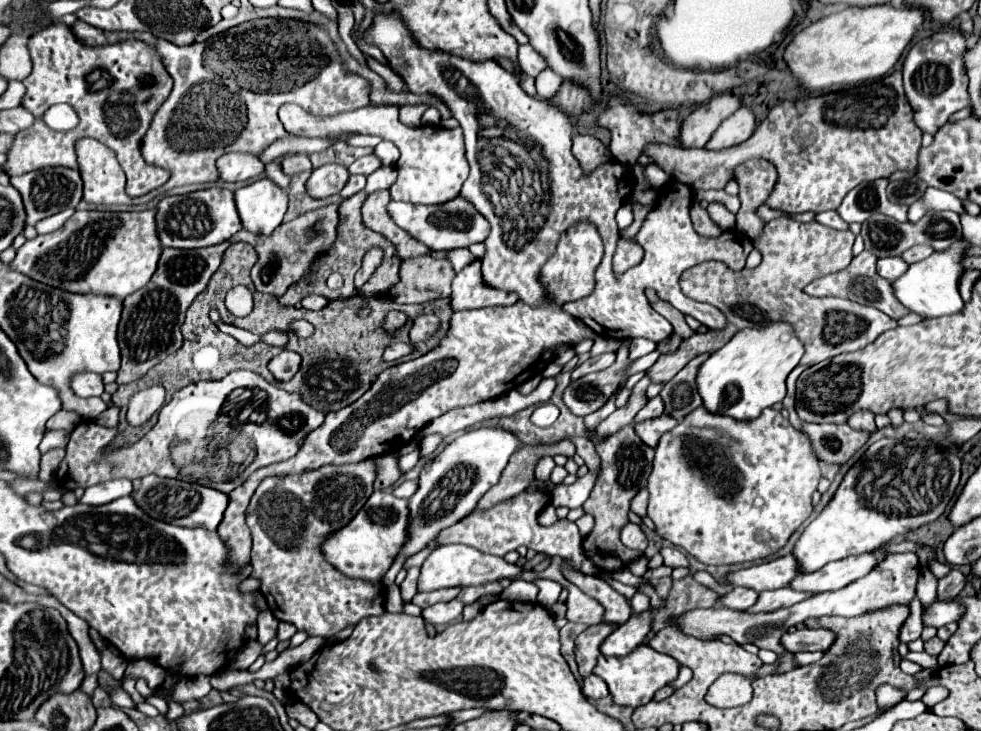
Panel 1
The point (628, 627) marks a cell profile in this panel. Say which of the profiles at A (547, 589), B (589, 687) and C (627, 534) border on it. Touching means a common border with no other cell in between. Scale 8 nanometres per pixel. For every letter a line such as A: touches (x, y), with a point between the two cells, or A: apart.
A: apart
B: apart
C: apart

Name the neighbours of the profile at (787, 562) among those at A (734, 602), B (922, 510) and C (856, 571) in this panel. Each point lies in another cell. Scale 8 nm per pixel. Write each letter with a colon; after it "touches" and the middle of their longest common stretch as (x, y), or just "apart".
A: touches (747, 587)
B: touches (795, 562)
C: touches (792, 579)

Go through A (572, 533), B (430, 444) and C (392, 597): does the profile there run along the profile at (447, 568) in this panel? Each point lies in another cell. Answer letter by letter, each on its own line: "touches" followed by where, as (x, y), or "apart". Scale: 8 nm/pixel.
A: touches (473, 547)
B: apart
C: apart

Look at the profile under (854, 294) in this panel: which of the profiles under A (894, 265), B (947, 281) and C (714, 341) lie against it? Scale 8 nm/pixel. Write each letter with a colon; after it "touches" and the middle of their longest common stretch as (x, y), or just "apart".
A: touches (880, 275)
B: touches (896, 299)
C: touches (843, 297)

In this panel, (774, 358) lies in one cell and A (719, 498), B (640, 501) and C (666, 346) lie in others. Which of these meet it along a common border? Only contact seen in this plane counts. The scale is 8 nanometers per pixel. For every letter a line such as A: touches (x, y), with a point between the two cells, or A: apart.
A: touches (734, 417)
B: apart
C: apart

